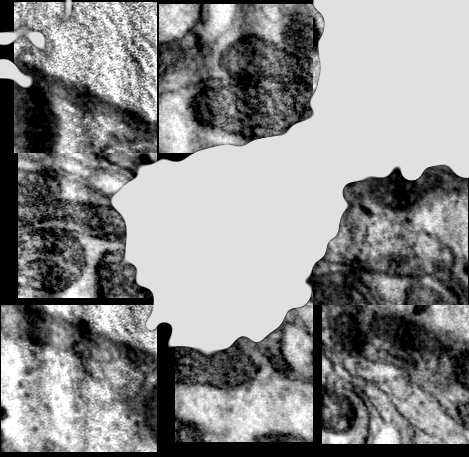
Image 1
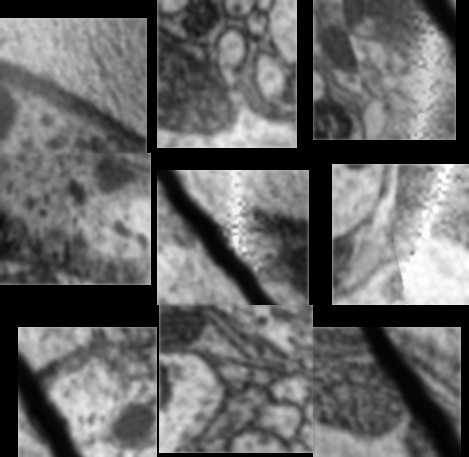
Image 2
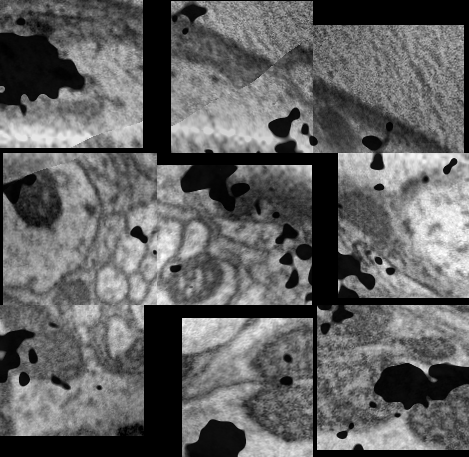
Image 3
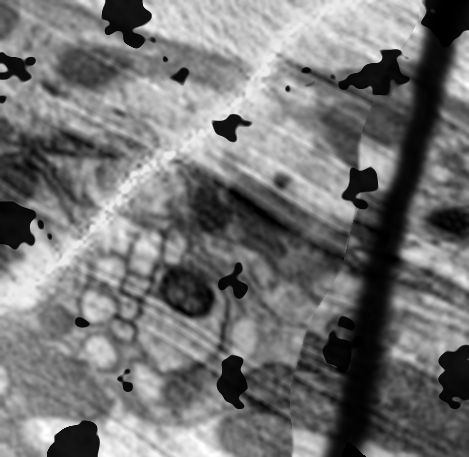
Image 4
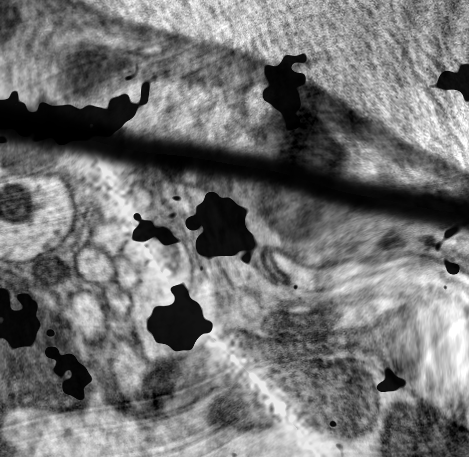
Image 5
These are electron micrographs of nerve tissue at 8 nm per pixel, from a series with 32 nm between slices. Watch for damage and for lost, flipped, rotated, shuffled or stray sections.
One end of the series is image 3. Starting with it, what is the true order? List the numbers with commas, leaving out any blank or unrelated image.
3, 2, 5, 4, 1

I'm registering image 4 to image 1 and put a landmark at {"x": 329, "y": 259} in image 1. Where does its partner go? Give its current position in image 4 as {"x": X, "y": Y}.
{"x": 10, "y": 138}

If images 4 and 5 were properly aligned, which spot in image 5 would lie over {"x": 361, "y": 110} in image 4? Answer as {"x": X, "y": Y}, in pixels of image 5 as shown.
{"x": 306, "y": 111}

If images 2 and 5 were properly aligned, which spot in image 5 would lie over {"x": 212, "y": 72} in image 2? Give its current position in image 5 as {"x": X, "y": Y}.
{"x": 63, "y": 334}

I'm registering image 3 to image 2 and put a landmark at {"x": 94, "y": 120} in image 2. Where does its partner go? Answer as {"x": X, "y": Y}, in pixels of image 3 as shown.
{"x": 422, "y": 148}

